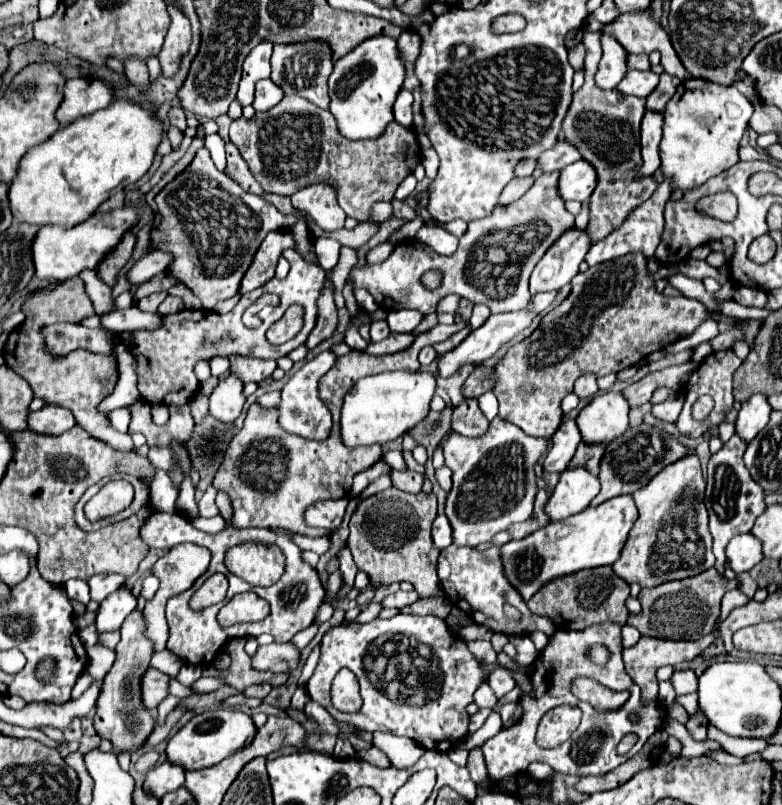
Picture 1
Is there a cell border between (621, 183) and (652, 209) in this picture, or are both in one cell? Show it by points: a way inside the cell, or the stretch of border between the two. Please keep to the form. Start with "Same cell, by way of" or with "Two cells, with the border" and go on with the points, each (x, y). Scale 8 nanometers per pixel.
Two cells, with the border (591, 244), (605, 239), (609, 232), (618, 229), (636, 207), (642, 205), (644, 201), (647, 201), (654, 194), (659, 185)

